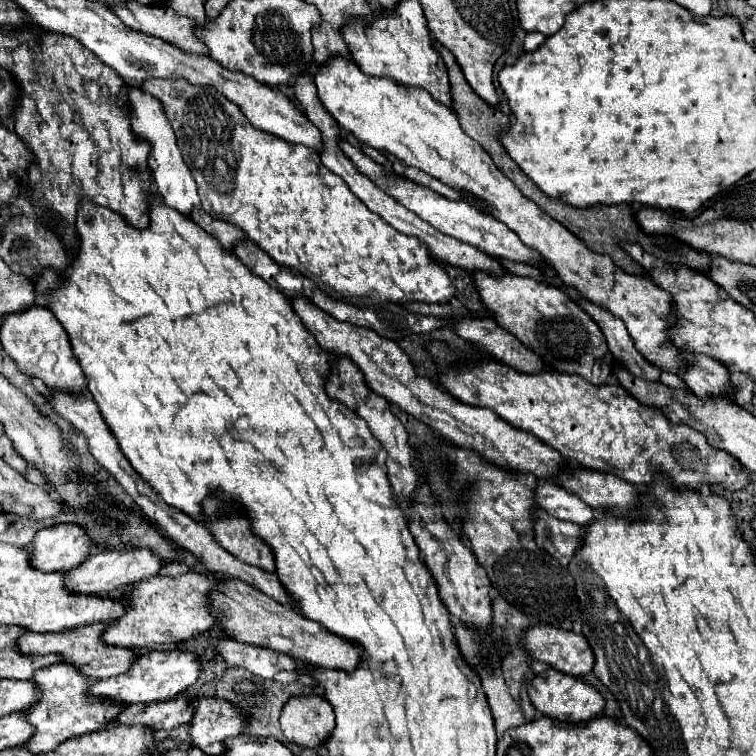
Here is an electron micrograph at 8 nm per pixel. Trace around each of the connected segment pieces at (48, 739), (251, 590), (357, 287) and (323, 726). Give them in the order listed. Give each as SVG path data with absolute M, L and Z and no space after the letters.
M55 663L45 669L35 671L33 681L39 685L43 691L43 697L39 703L35 703L27 711L29 723L35 727L35 735L27 743L27 749L31 751L53 751L61 743L75 739L79 735L95 733L107 729L117 717L121 715L123 707L115 701L109 699L97 699L95 695L89 693L89 689L97 683L89 675L83 675L75 665L71 663Z
M225 579L215 591L211 591L211 605L213 615L219 619L219 627L231 639L237 639L241 643L285 653L303 665L337 669L345 673L353 673L363 661L363 647L359 647L359 643L331 635L321 623L303 617L293 607L275 603L271 597L255 591L255 587L249 587L239 579Z
M149 79L147 83L141 83L141 89L163 103L175 129L183 161L197 183L203 209L211 217L243 229L253 243L275 259L275 263L297 269L303 277L313 279L327 295L341 299L377 295L379 303L447 303L455 295L449 275L429 257L427 247L423 247L419 239L395 231L395 227L369 211L339 175L327 171L327 167L319 163L319 153L315 149L293 145L255 129L241 109L215 93L213 87L191 87L183 79Z
M301 695L285 703L279 721L287 741L317 749L335 729L335 711L323 697Z

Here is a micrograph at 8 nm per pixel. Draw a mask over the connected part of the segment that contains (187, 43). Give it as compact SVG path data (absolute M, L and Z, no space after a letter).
M111 3L109 11L113 11L127 27L135 31L161 37L169 43L175 43L183 51L207 55L207 47L203 47L191 31L191 19L177 15L169 5L141 5L141 3Z

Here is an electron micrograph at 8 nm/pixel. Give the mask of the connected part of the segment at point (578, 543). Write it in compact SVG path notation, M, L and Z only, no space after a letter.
M545 511L539 515L539 523L535 523L535 539L539 539L539 547L555 555L555 559L559 559L563 565L567 565L571 557L583 547L585 531L587 525L559 521Z

